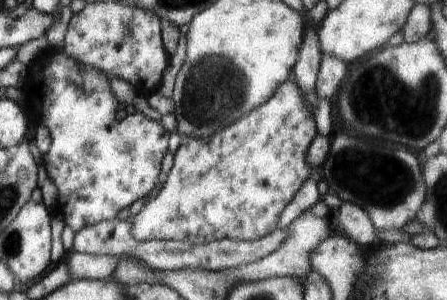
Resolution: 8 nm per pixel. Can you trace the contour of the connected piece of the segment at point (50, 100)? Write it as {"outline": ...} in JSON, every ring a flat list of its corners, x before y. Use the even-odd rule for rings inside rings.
{"outline":[[49,49,39,60,29,66,28,74,37,74,37,76,41,76,41,74,43,74,43,76,45,76,45,78,43,78,43,90,45,90,45,92,43,92,43,104,45,104,45,106,49,106,49,108,45,108,45,112,43,112,42,123,49,128,52,141,49,152,47,152,47,154,43,153,42,165,43,168,45,168,47,176,51,179,51,182,55,184,55,188,57,188,58,202,57,206,55,206,55,210,62,214,63,222,65,222,65,224,75,232,99,222,115,220,117,219,117,214,119,214,120,210,130,208,135,200,143,198,143,196,147,196,149,192,159,185,158,178,161,170,161,160,168,152,168,140,171,132,169,132,169,130,167,130,159,121,148,118,142,111,135,111,133,114,123,116,123,120,117,120,115,117,118,106,117,98,115,98,115,96,113,96,113,92,111,92,109,76,103,71,98,71,97,69,87,70,85,66,81,66,80,63,78,63,74,58,71,58,63,50],[39,60,43,61,43,66,41,66,41,68,35,68,34,65,37,64]]}

